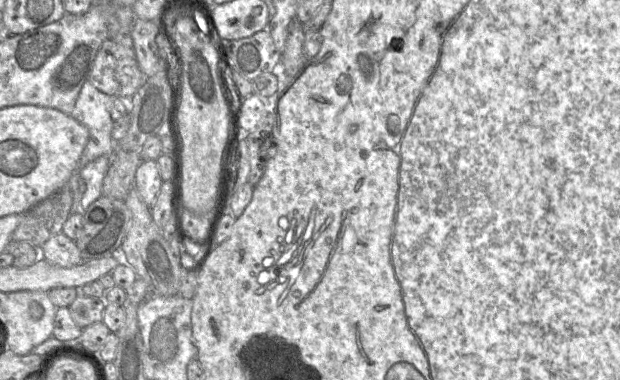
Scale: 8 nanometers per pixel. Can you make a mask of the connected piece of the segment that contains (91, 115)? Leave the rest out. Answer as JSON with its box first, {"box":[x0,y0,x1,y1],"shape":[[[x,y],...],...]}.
{"box":[70,80,115,170],"shape":[[[89,80],[81,87],[70,114],[89,131],[87,145],[77,164],[77,170],[102,155],[111,155],[115,151],[112,139],[113,120],[110,116],[113,96],[95,88]]]}

